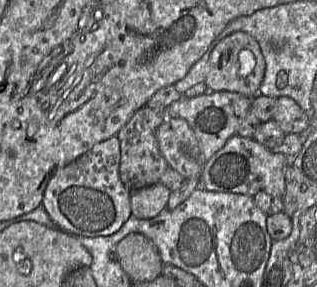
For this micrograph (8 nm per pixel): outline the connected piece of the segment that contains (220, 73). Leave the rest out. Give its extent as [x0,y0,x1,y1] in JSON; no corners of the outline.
[204,31,265,98]

